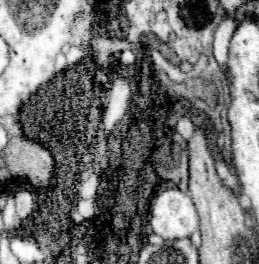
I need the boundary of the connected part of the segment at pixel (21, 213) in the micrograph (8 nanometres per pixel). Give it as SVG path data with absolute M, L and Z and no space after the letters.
M20 190L16 192L16 212L18 212L18 218L24 220L30 212L36 210L36 200L34 200L34 194L30 194L28 190Z

